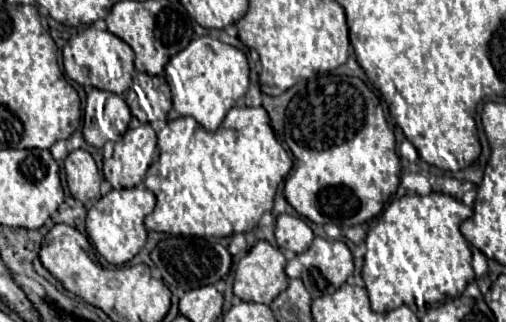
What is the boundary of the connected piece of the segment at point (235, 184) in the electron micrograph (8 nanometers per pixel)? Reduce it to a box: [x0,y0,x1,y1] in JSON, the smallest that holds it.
[144,106,292,236]

